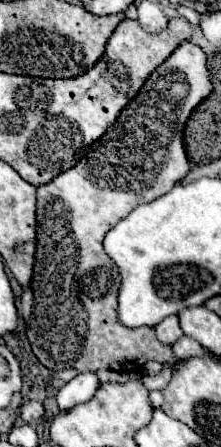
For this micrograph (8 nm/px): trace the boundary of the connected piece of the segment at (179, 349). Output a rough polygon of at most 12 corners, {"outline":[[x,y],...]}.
{"outline":[[189,336],[173,344],[175,358],[203,356],[203,348]]}

